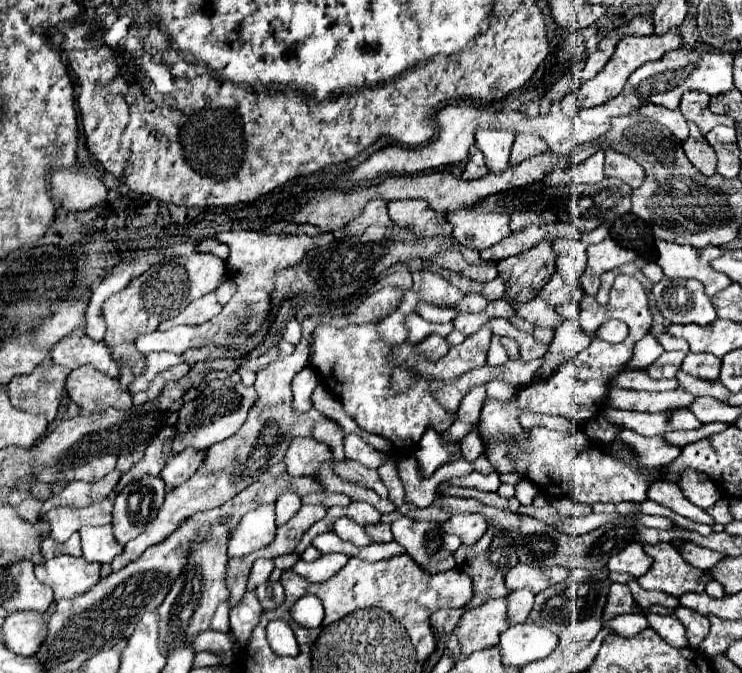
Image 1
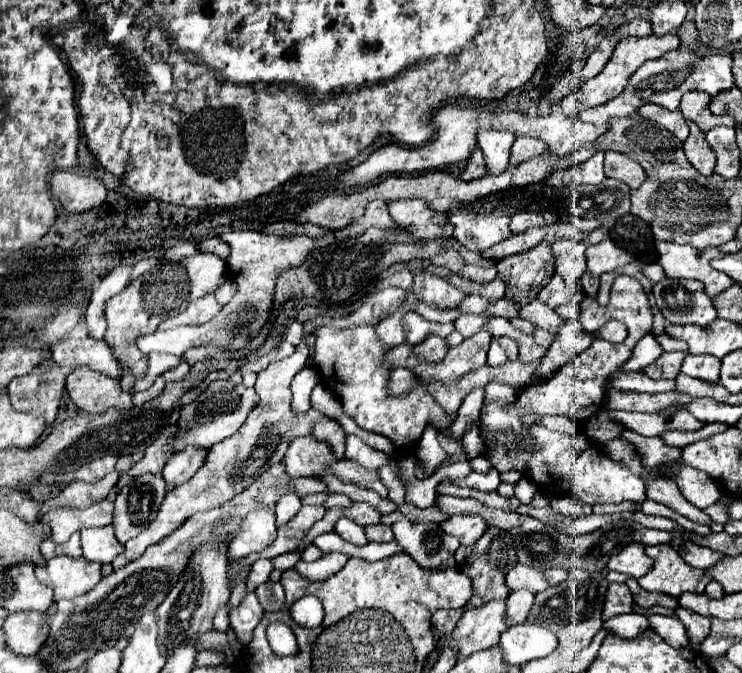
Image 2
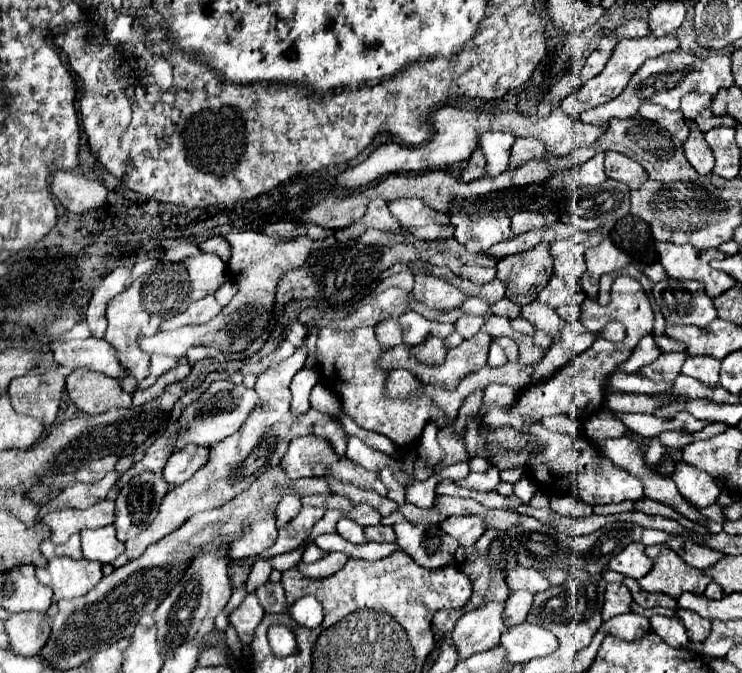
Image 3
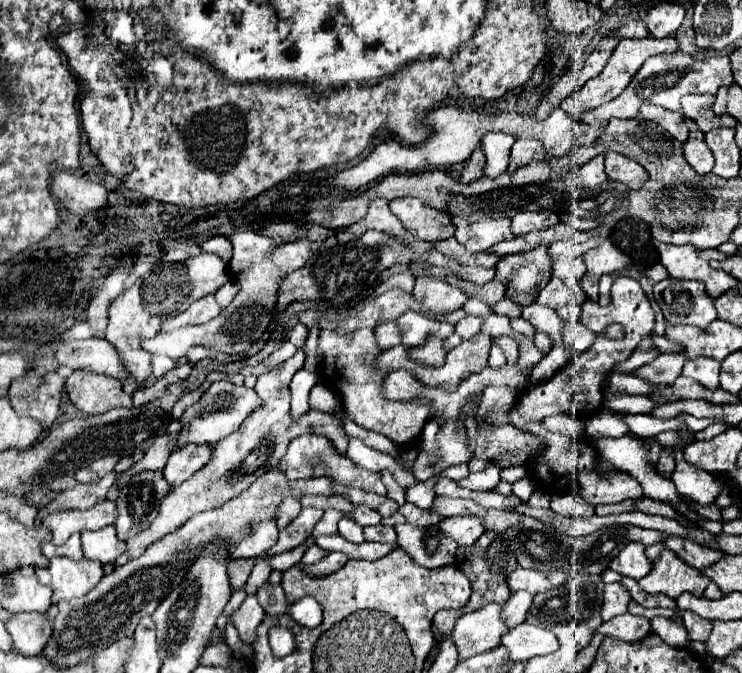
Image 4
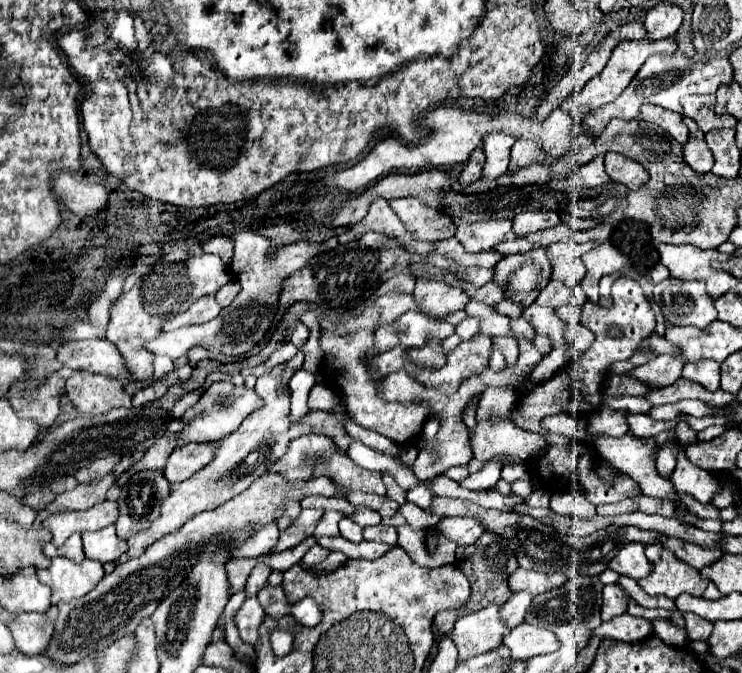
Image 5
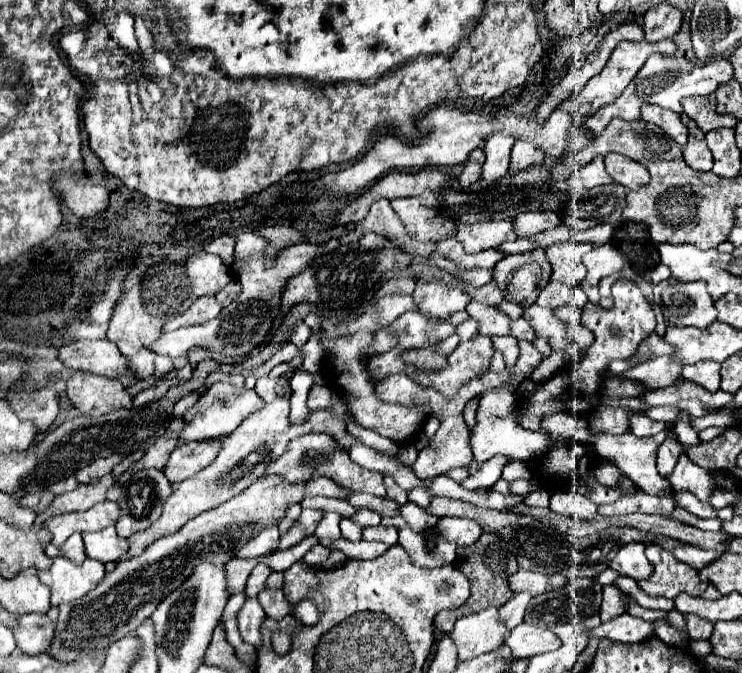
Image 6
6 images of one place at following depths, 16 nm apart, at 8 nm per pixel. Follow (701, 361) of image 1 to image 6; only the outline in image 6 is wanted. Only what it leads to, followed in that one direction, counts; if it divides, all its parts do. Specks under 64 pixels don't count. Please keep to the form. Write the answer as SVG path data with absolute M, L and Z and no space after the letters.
M716 362L690 364L690 366L684 366L682 376L686 380L706 388L708 392L716 392L720 386L720 364L716 364Z

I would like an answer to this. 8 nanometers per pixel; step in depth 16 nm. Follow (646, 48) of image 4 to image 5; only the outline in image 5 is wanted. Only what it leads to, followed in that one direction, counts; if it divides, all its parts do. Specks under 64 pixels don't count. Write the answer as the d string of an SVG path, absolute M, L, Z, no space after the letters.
M668 38L668 40L658 40L656 44L648 44L648 40L622 40L622 42L614 48L614 52L612 52L608 64L604 66L604 70L602 70L598 76L594 76L592 80L588 80L588 84L586 84L580 92L574 92L572 96L568 96L568 100L564 100L564 102L560 104L560 108L570 114L574 128L580 128L586 114L594 112L594 110L600 108L602 104L608 104L608 102L616 100L616 98L624 92L624 88L630 84L630 80L636 76L636 72L640 70L640 66L646 62L648 56L658 54L658 52L674 54L676 48L678 48L678 46L676 46L676 42L674 42L672 38Z

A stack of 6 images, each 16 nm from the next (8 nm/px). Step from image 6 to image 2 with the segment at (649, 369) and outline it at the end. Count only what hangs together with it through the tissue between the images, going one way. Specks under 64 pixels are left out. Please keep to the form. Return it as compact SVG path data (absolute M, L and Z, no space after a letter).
M664 352L650 366L642 368L642 372L652 380L674 380L680 372L684 358L686 358L684 352Z

